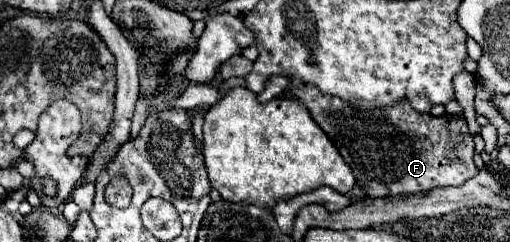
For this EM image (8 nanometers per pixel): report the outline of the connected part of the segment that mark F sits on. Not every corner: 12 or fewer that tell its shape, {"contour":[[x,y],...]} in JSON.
{"contour":[[300,98],[370,198],[478,174],[464,116]]}

